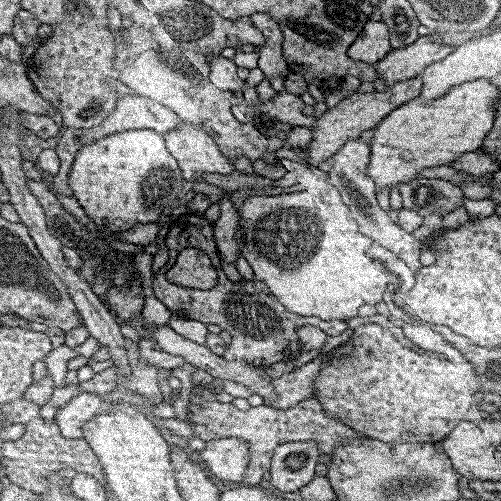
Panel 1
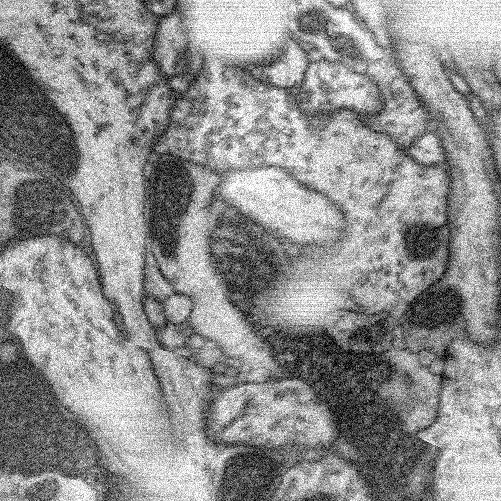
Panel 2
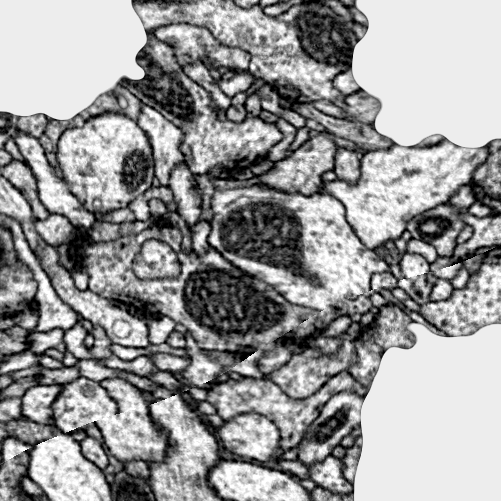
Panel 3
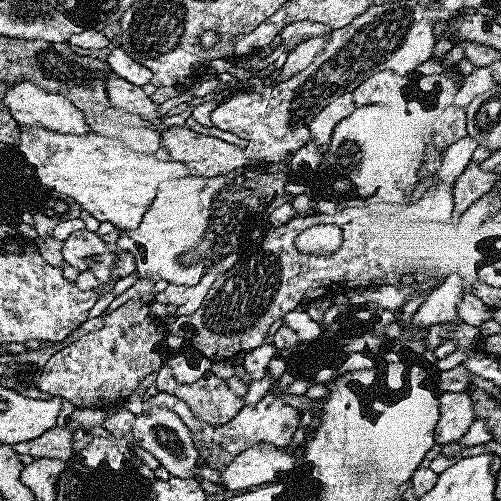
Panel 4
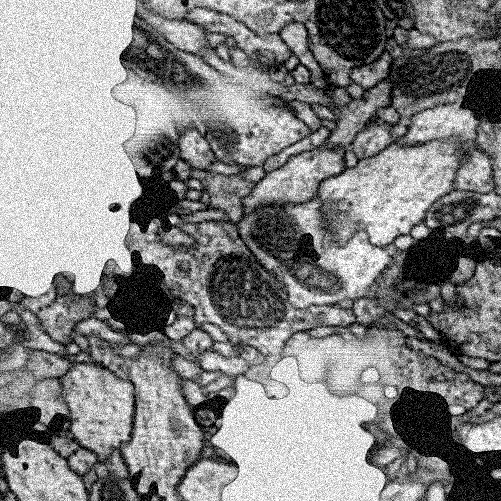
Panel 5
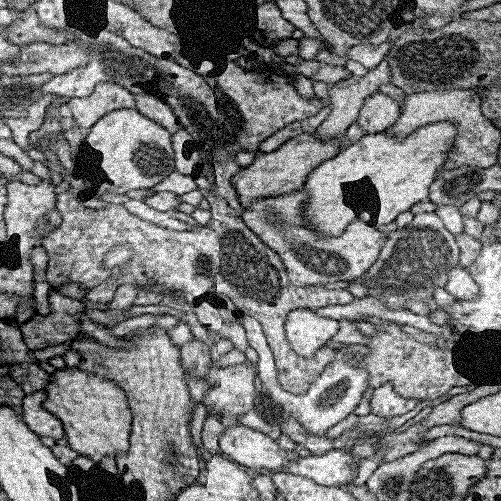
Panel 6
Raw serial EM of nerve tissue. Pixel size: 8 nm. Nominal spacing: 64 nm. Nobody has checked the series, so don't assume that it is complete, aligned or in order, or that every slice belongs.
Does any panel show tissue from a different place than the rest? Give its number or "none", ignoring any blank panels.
2

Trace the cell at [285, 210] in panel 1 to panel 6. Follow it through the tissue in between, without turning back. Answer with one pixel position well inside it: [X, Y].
[278, 223]

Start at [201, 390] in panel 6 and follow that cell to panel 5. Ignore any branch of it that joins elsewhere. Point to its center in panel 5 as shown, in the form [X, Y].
[183, 368]

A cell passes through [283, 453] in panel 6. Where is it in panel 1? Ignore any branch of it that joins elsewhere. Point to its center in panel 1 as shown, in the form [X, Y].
[227, 458]

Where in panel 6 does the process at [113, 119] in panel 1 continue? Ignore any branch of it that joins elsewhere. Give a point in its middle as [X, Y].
[105, 97]

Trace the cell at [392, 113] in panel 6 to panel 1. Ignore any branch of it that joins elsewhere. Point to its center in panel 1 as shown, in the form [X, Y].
[349, 167]

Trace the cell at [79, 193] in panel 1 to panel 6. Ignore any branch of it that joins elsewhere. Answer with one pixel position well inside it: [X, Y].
[123, 153]

